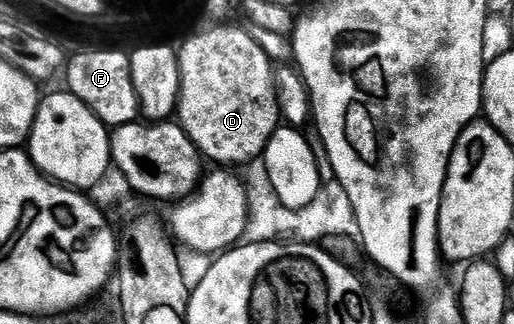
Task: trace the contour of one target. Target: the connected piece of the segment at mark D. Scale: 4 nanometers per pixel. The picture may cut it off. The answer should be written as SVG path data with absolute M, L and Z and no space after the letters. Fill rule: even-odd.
M220 26L217 31L199 36L187 46L181 44L177 61L181 71L181 99L177 101L176 115L202 157L206 161L214 160L217 163L214 165L217 166L245 166L249 161L260 157L268 140L283 120L273 86L274 67L267 53L241 26L229 33Z

